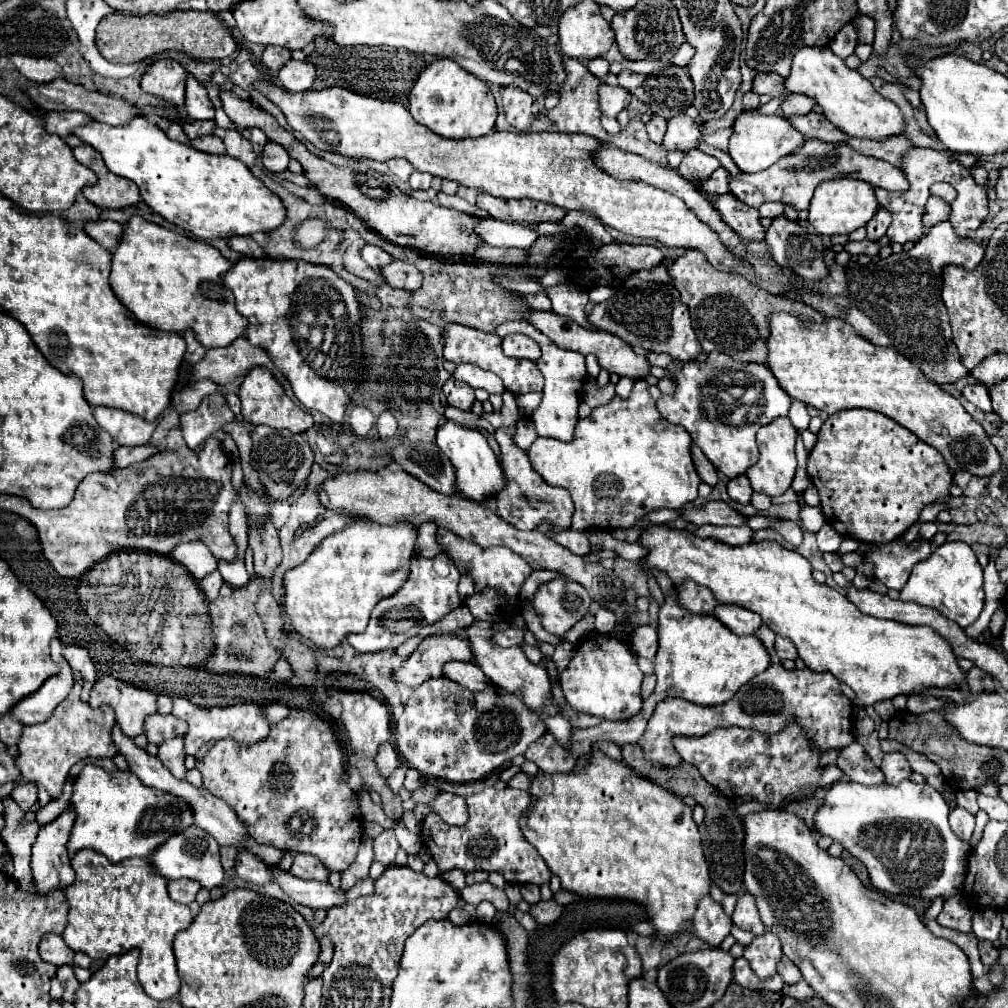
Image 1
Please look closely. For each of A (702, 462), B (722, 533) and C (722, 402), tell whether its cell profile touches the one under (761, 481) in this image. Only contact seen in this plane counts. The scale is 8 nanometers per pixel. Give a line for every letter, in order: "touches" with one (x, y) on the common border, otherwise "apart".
A: apart
B: apart
C: touches (757, 443)

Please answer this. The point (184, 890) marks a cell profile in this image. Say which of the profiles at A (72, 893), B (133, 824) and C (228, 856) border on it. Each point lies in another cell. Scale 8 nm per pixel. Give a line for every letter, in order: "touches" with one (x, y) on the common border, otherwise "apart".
A: touches (173, 899)
B: apart
C: apart

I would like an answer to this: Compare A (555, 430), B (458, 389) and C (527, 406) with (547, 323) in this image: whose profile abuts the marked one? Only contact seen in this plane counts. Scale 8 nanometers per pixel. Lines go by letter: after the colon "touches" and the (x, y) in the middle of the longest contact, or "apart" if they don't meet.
A: touches (554, 342)
B: apart
C: apart

